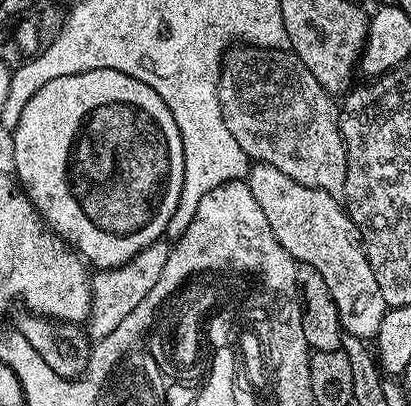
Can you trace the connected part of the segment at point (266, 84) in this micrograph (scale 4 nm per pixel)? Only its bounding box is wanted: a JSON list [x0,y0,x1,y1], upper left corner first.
[219,46,347,194]

